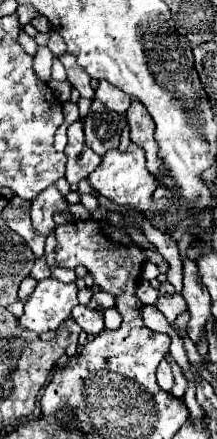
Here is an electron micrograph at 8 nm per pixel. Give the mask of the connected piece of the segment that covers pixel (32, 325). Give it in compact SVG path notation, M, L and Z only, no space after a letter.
M56 278L40 280L24 306L24 314L18 318L20 326L36 334L56 330L70 318L70 310L78 304L76 292L78 288L74 282L66 284Z

